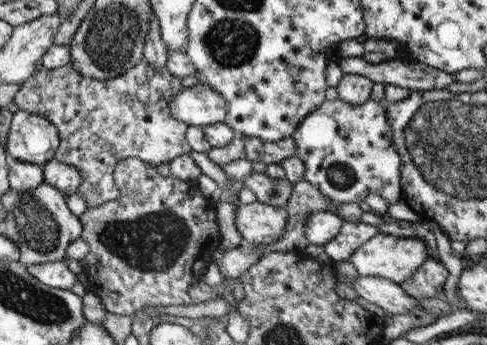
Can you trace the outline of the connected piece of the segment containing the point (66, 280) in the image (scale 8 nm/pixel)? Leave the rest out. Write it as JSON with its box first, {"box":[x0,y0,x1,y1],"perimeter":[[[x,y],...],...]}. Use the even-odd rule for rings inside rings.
{"box":[25,260,76,291],"perimeter":[[[55,260],[53,262],[41,262],[30,264],[25,267],[26,271],[39,283],[49,286],[49,288],[70,291],[76,282],[76,274],[73,274],[67,266],[67,262]]]}

